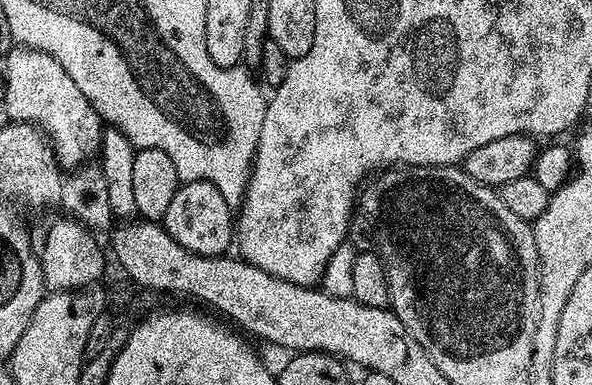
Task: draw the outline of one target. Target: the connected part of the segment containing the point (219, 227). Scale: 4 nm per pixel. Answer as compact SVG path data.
M190 179L181 182L177 187L170 206L166 209L162 225L178 241L178 245L186 245L199 255L222 255L234 243L234 211L228 206L226 197L218 193L213 183L204 179Z

